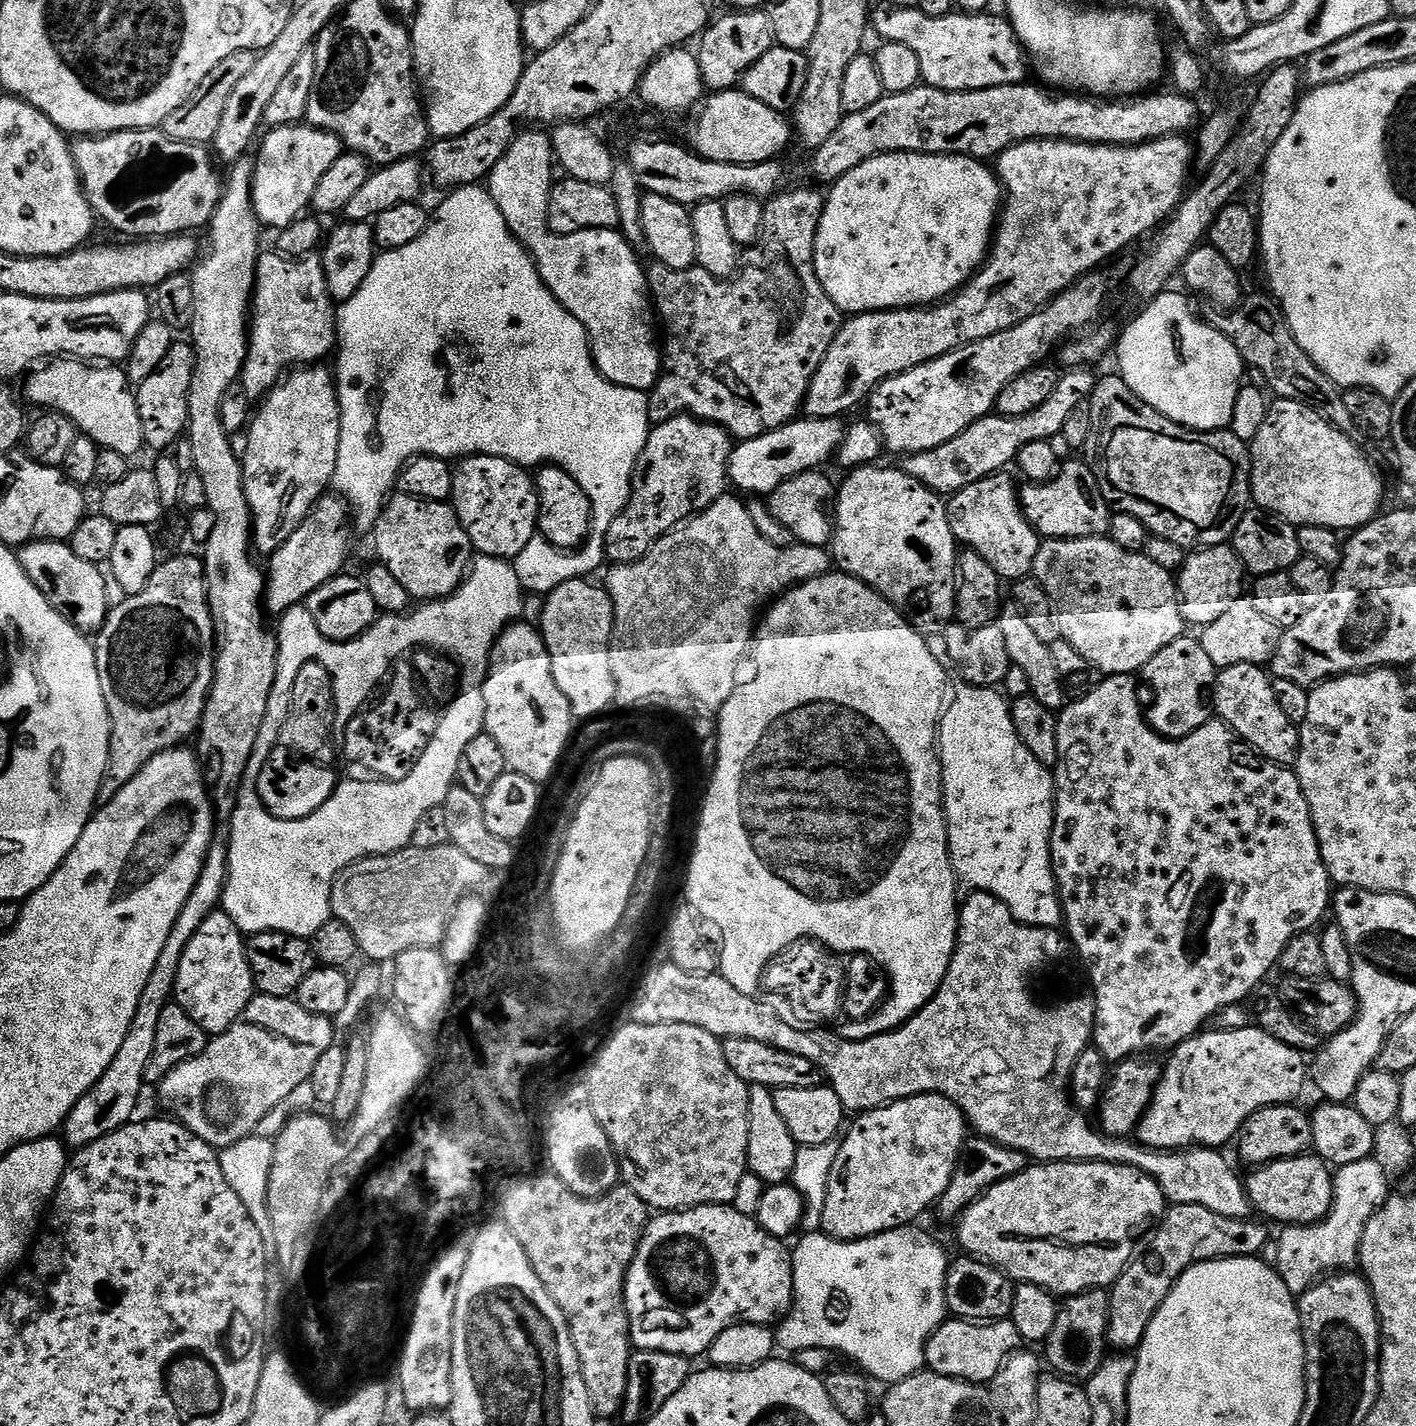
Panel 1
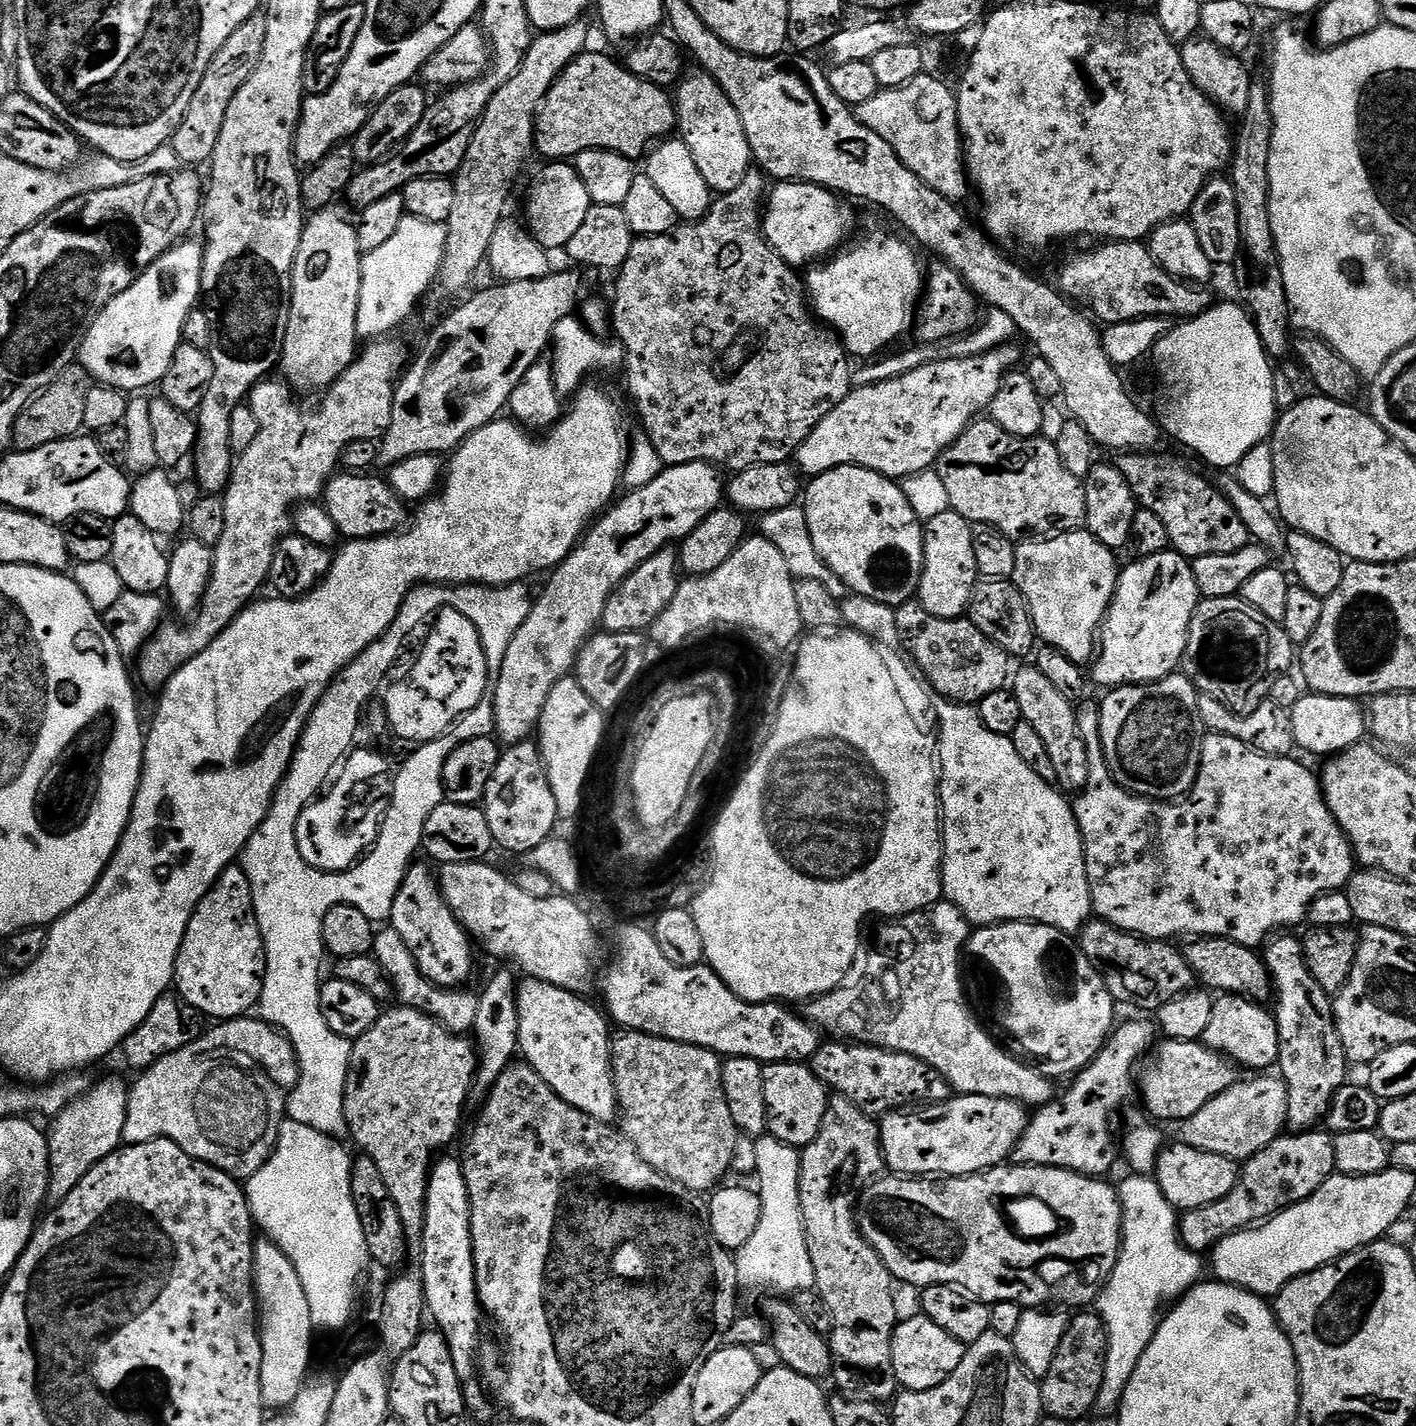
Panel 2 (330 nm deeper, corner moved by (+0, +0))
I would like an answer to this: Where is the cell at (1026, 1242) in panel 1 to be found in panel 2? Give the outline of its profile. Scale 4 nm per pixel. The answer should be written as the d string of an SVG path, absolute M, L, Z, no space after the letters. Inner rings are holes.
M1018 1164L1015 1166L997 1166L988 1168L984 1172L976 1172L973 1176L954 1176L951 1178L909 1178L899 1174L888 1174L883 1178L877 1178L867 1185L866 1190L861 1191L856 1206L856 1223L860 1226L860 1232L874 1246L878 1258L882 1258L884 1265L890 1270L890 1274L897 1281L904 1284L913 1284L916 1290L923 1290L931 1284L955 1284L957 1288L975 1296L977 1300L983 1300L991 1306L998 1302L1014 1302L1021 1308L1040 1308L1048 1306L1052 1300L1052 1292L1044 1281L1044 1264L1056 1260L1049 1266L1048 1272L1056 1276L1063 1270L1064 1264L1073 1264L1072 1268L1072 1300L1080 1306L1088 1306L1095 1301L1098 1289L1107 1280L1114 1270L1116 1259L1120 1253L1120 1231L1124 1225L1122 1210L1120 1209L1120 1194L1115 1187L1108 1185L1109 1181L1095 1176L1083 1176L1077 1172L1071 1172L1065 1168L1043 1168L1042 1166L1030 1166Z

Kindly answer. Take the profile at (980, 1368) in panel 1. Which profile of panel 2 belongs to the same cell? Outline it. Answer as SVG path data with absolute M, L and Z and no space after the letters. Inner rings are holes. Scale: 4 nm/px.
M922 1314L915 1315L909 1320L901 1319L892 1330L890 1358L894 1362L897 1385L905 1392L934 1390L934 1386L942 1386L942 1382L958 1370L966 1351L966 1345L958 1342L954 1334L946 1334L942 1326L930 1322L930 1318Z

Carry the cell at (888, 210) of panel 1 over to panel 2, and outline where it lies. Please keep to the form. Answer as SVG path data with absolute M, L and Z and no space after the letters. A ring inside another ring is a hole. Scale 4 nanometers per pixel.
M777 183L767 193L766 207L762 212L764 237L768 239L768 245L790 265L811 265L813 262L823 261L849 239L847 236L856 224L851 206L853 207L837 193L817 184Z

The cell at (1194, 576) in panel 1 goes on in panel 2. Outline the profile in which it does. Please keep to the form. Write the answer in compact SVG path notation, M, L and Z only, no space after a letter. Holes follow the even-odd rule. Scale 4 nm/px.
M1169 550L1162 554L1142 556L1133 561L1133 564L1120 568L1112 605L1104 615L1104 623L1098 633L1098 655L1091 665L1092 672L1090 668L1091 679L1093 676L1104 690L1121 688L1127 684L1153 684L1155 680L1173 675L1181 667L1188 641L1188 627L1194 610L1202 599L1194 582L1189 557Z

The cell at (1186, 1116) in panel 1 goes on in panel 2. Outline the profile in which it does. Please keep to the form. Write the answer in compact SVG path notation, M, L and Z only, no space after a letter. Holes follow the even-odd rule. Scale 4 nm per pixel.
M1221 995L1214 1003L1214 1014L1210 1014L1210 1026L1206 1026L1206 1034L1202 1038L1202 1043L1208 1048L1219 1052L1221 1056L1228 1057L1233 1064L1244 1068L1260 1068L1256 1070L1268 1070L1278 1061L1278 1026L1276 1017L1271 1011L1268 1012L1263 1003L1249 1000L1247 996Z

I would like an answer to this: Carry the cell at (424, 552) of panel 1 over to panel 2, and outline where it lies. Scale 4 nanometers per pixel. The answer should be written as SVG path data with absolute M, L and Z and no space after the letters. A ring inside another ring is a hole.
M344 470L333 476L325 486L322 503L330 518L334 518L334 526L341 537L372 540L375 536L387 536L405 527L410 516L410 512L404 509L407 508L405 501L401 500L387 479L380 477L379 480L372 475Z

